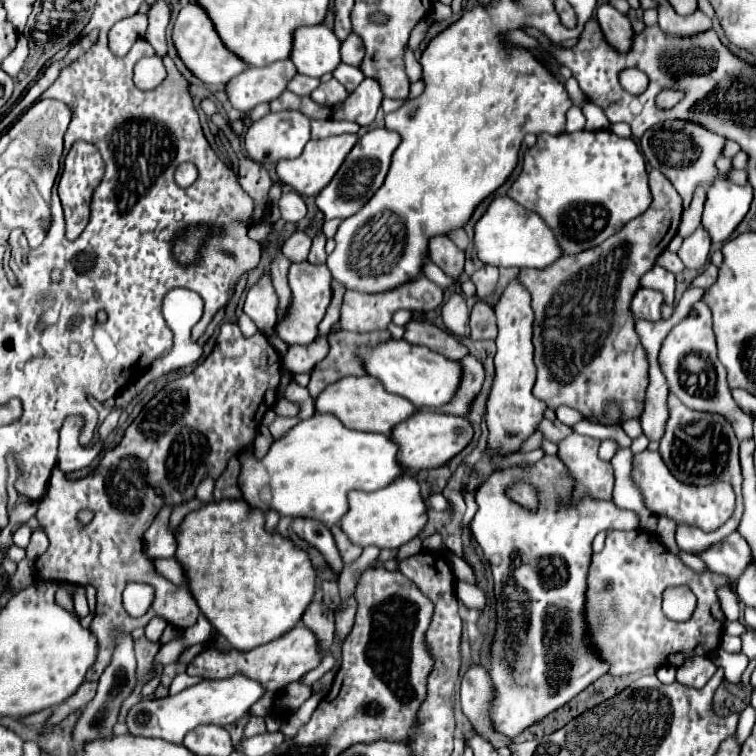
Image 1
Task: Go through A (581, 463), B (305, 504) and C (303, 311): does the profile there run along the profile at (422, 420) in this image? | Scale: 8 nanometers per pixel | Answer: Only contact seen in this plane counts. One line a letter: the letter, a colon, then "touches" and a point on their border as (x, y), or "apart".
A: apart
B: touches (398, 456)
C: apart

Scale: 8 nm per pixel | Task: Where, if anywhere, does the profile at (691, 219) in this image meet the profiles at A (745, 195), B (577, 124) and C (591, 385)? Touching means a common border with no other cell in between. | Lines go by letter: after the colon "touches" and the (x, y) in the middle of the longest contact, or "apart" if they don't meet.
A: touches (702, 207)
B: apart
C: touches (679, 221)

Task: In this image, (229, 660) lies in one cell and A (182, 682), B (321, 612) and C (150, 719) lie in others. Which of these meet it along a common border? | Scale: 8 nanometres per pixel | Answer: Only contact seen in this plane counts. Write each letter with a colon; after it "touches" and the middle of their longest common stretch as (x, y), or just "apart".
A: touches (194, 676)
B: touches (315, 636)
C: touches (242, 673)

